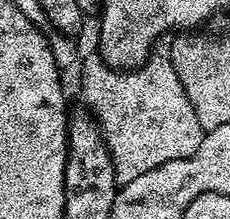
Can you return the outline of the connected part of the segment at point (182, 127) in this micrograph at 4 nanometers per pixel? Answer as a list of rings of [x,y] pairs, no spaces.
[[[96,54],[88,57],[82,66],[80,96],[85,104],[83,107],[91,112],[101,139],[107,146],[117,185],[129,184],[139,175],[146,174],[163,162],[188,158],[197,152],[205,133],[197,114],[194,113],[194,106],[186,97],[185,87],[182,86],[171,59],[165,55],[156,55],[148,57],[139,67],[127,70],[109,67]]]

